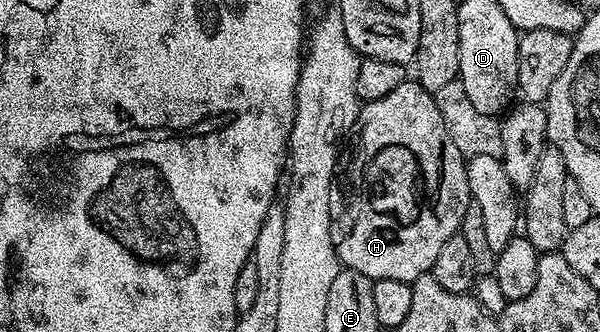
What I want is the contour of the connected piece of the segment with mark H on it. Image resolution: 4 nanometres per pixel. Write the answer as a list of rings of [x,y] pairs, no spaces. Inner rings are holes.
[[[416,81],[401,83],[392,93],[387,93],[387,97],[365,103],[358,110],[356,125],[365,127],[363,158],[369,200],[359,212],[361,223],[357,223],[357,231],[336,244],[337,258],[348,270],[363,273],[371,280],[390,279],[412,284],[420,275],[432,272],[435,257],[439,257],[439,249],[443,249],[447,237],[461,230],[463,213],[467,213],[471,202],[466,156],[455,149],[447,125],[443,125],[434,92],[423,89],[423,85]]]

